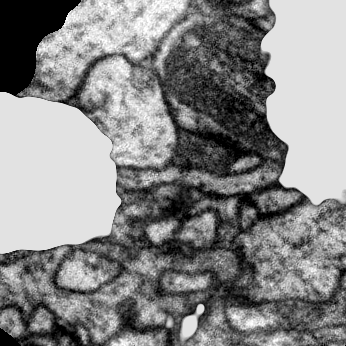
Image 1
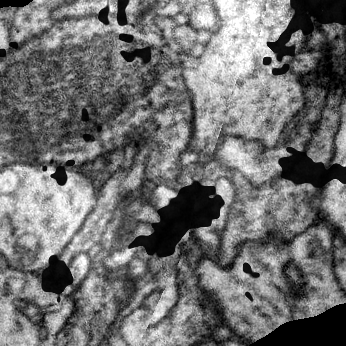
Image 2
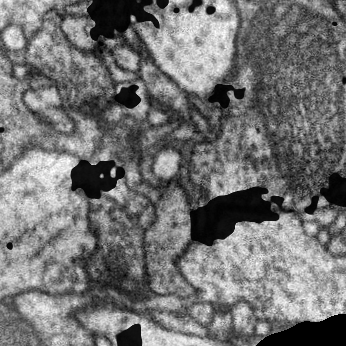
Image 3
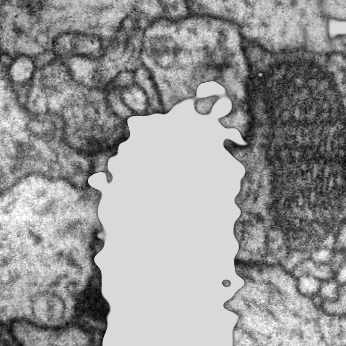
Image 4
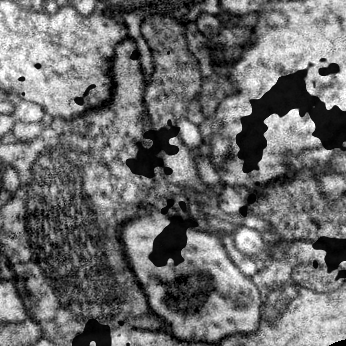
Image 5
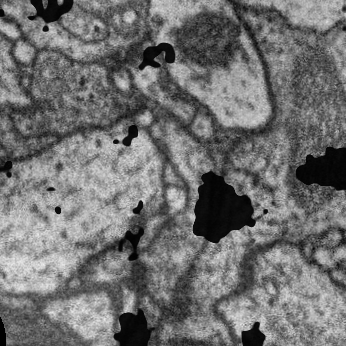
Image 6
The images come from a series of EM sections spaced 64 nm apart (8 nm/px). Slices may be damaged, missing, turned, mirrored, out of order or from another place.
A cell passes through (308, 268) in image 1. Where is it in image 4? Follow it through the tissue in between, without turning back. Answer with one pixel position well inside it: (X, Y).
(257, 315)

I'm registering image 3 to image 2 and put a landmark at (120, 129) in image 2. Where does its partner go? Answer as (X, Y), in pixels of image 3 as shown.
(247, 130)

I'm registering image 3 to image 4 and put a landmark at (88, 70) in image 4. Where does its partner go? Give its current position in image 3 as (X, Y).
(78, 37)

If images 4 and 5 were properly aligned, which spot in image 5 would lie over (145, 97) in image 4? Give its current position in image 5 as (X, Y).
(240, 248)

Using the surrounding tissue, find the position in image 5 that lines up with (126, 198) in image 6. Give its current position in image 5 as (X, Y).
(232, 115)

